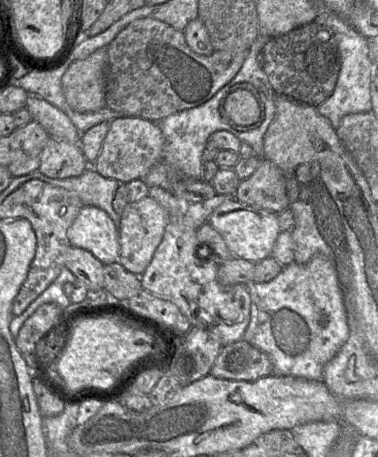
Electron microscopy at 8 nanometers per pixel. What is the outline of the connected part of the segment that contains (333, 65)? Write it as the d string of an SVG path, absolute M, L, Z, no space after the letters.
M316 21L270 38L258 55L258 62L276 94L314 107L332 95L340 71L334 33L327 25Z

